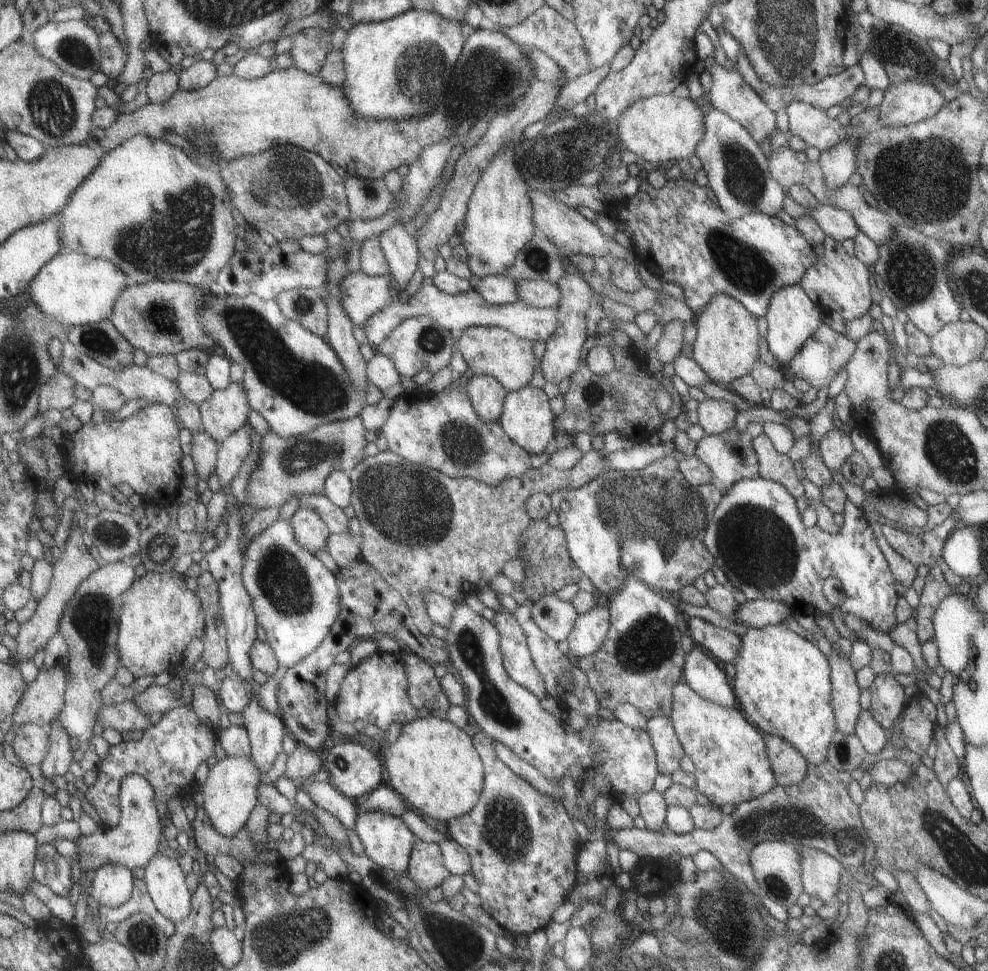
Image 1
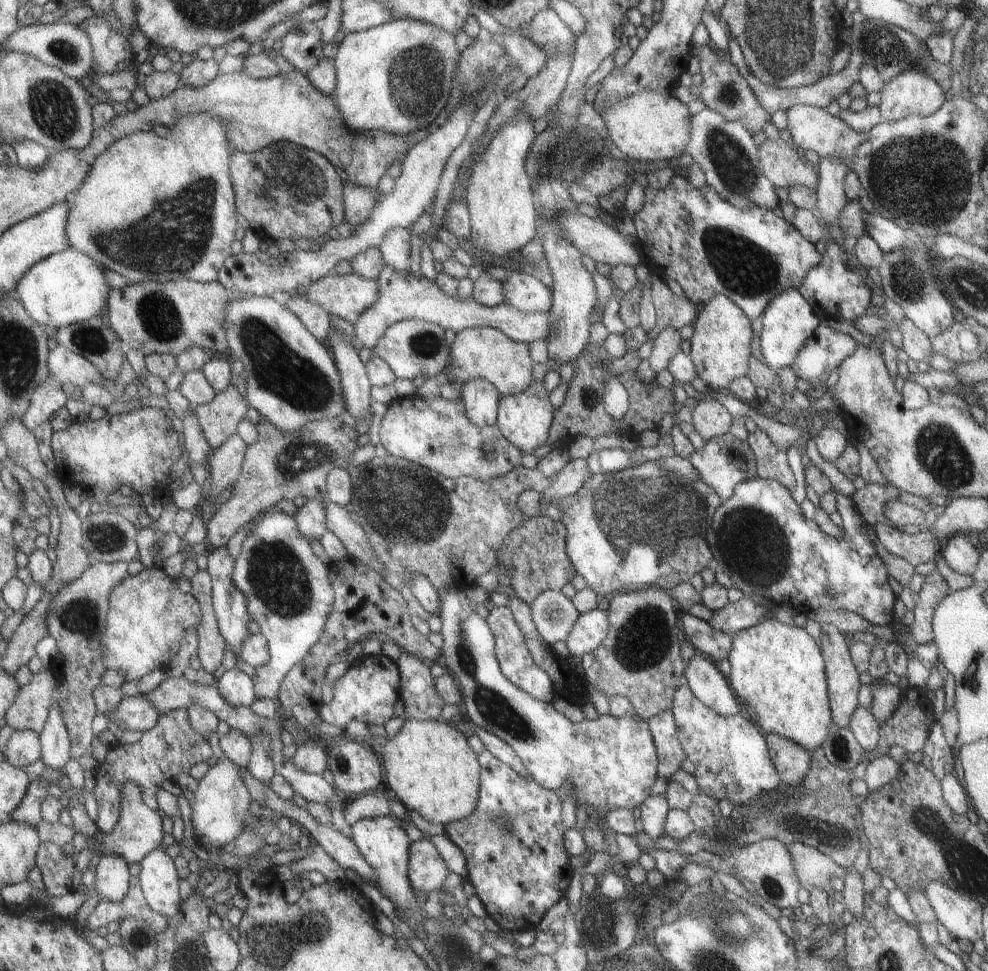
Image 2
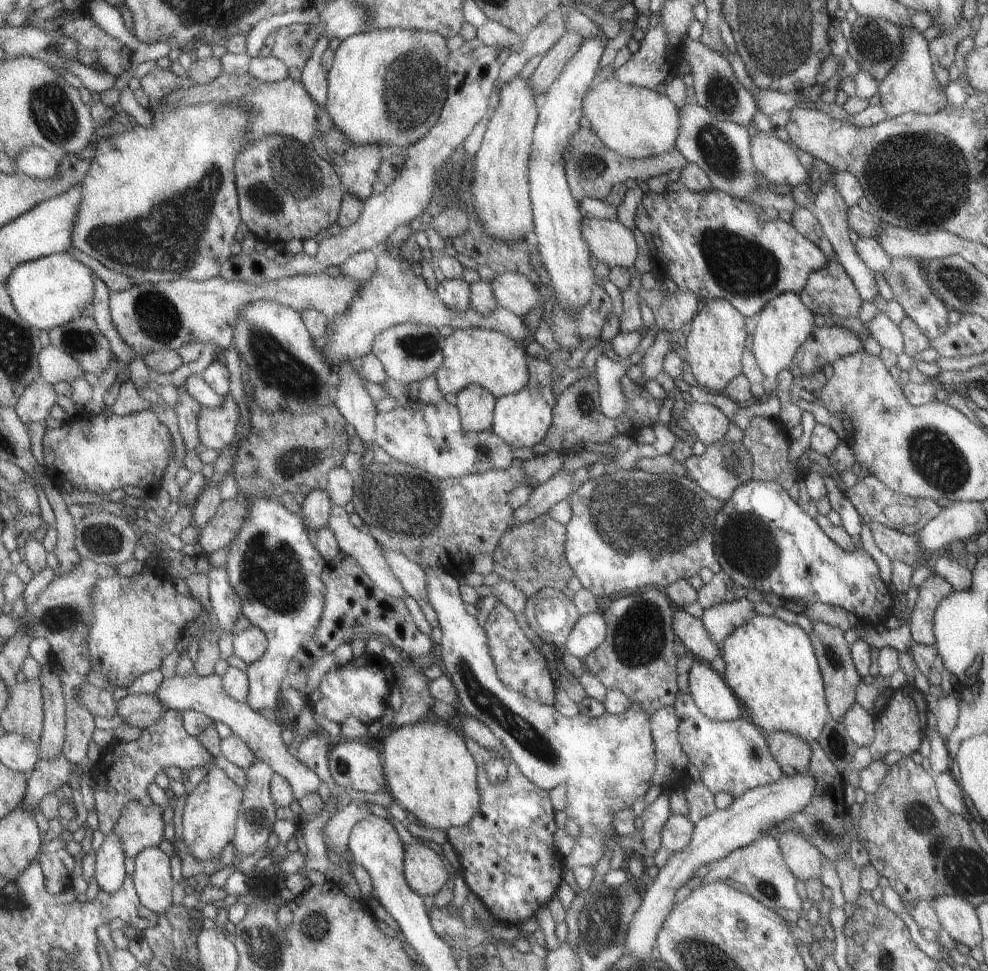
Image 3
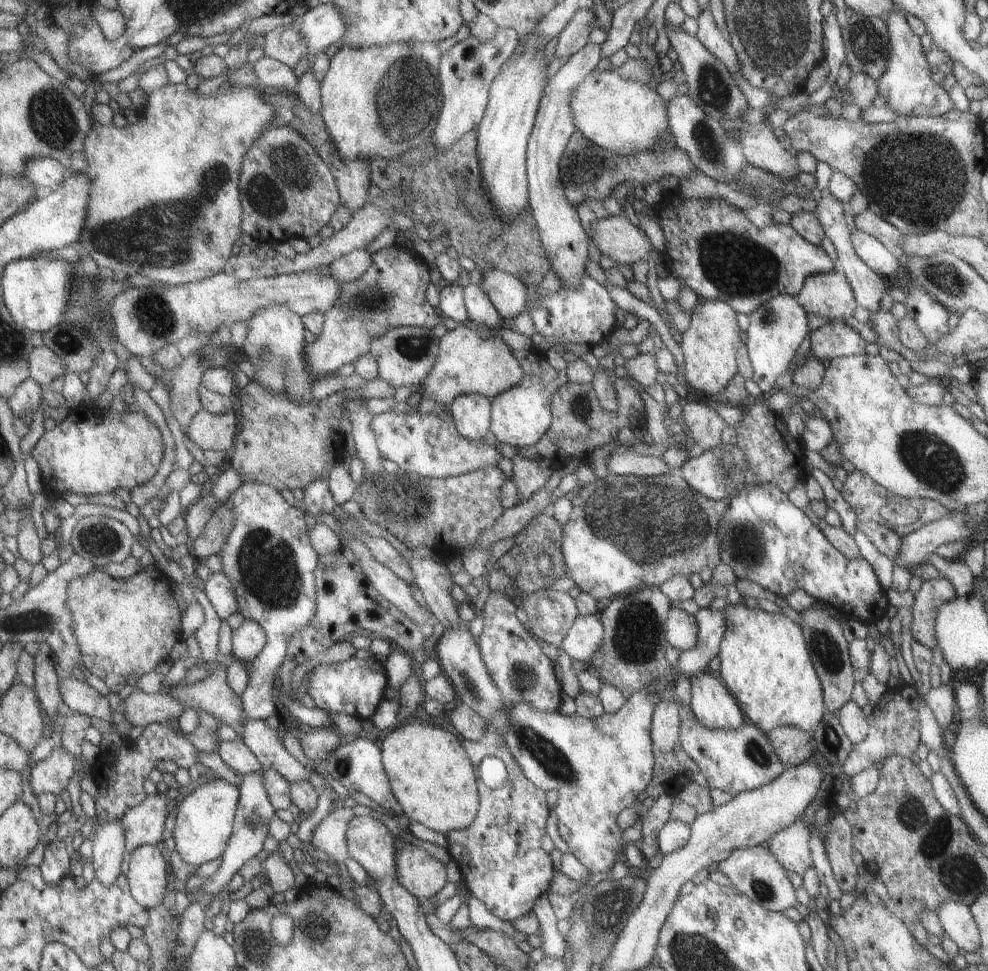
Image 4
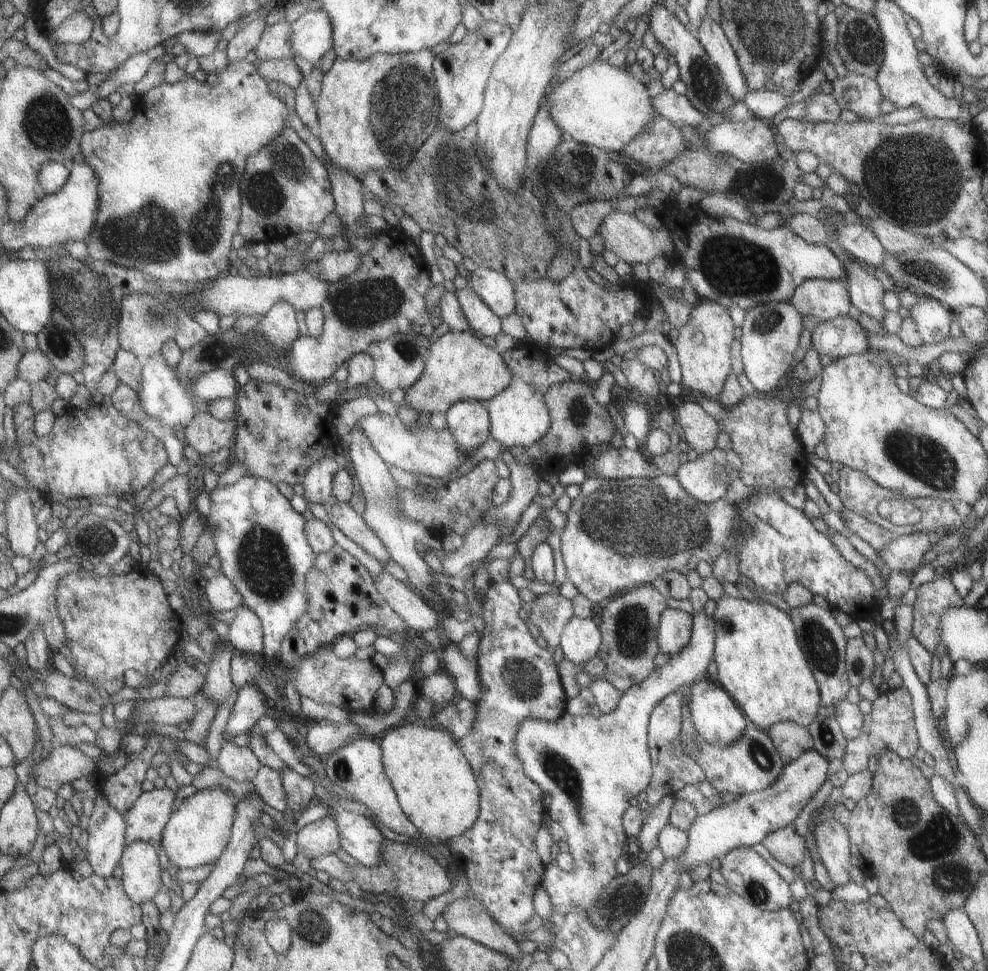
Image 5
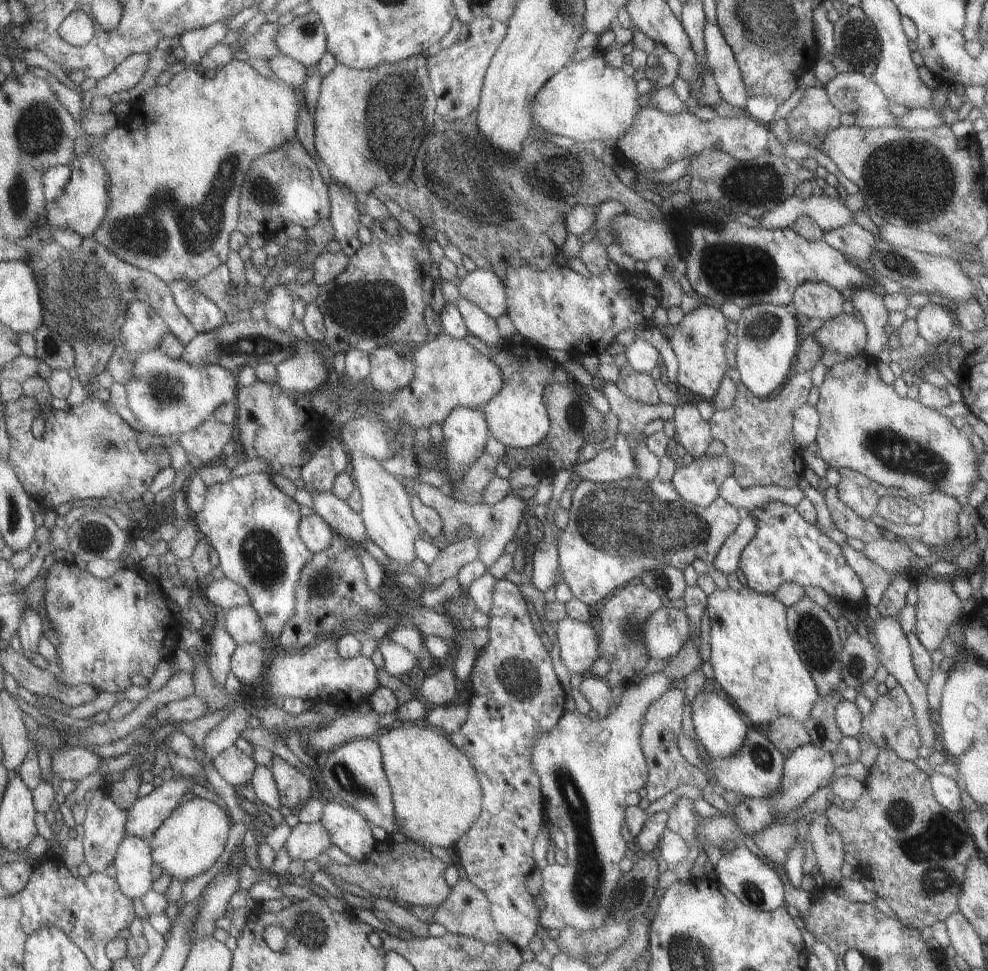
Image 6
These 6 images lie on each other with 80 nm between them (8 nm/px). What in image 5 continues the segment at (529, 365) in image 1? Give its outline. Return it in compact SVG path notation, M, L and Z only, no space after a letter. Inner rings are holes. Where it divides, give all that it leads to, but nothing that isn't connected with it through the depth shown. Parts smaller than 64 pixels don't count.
M448 331L437 342L431 344L429 356L425 360L425 372L423 376L405 392L405 405L413 408L417 415L421 412L426 414L447 413L457 402L475 400L475 402L487 402L498 396L503 390L511 385L511 368L505 362L503 353L495 348L494 343L475 335L473 331L455 332Z

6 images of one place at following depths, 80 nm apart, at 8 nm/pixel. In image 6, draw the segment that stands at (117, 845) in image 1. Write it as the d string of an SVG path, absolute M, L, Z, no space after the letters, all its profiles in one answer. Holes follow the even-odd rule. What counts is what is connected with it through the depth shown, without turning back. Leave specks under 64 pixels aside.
M174 777L173 780L156 787L149 795L140 797L138 803L130 809L126 833L147 841L153 838L155 832L158 832L181 806L181 798L189 792L192 784L198 783L197 777L187 777L191 780Z

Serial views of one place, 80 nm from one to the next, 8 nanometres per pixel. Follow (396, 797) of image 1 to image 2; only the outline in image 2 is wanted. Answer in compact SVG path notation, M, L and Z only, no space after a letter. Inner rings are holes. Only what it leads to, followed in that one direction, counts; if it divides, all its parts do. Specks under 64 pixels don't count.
M380 790L351 798L343 813L345 822L352 828L361 819L393 815L393 810L389 796Z

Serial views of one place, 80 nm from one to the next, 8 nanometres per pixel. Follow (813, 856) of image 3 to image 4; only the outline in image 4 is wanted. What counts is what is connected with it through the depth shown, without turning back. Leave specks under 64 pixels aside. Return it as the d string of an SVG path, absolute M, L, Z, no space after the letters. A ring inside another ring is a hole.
M800 818L790 825L774 832L767 840L767 850L772 852L775 860L786 870L793 874L802 874L812 866L809 853L809 830Z

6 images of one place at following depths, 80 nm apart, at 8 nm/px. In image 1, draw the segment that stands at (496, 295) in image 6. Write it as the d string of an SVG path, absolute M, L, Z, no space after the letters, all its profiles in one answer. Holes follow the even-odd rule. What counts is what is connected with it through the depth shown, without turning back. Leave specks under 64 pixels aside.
M519 279L516 282L518 300L535 308L556 308L559 304L560 290L555 283L546 280L534 281Z

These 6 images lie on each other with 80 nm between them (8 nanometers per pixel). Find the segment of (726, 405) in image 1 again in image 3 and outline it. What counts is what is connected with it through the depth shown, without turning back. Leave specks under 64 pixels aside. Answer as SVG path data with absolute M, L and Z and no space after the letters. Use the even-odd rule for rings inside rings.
M686 402L683 418L695 433L696 440L704 445L723 439L723 434L729 428L729 421L721 409L708 403Z

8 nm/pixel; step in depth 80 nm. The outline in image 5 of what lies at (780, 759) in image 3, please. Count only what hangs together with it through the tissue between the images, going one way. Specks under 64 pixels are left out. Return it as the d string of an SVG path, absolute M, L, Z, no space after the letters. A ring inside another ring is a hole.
M781 720L765 731L783 765L797 758L801 752L813 748L812 739L805 726L799 726L791 720Z

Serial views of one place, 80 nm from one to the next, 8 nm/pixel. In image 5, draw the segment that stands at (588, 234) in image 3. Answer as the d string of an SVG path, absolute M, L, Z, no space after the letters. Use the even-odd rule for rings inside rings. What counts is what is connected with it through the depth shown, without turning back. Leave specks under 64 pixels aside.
M618 210L612 211L603 218L597 233L603 240L605 249L615 253L619 261L623 261L628 265L647 264L655 256L670 256L672 248L670 233L662 225L656 230L651 230L631 214L625 214Z

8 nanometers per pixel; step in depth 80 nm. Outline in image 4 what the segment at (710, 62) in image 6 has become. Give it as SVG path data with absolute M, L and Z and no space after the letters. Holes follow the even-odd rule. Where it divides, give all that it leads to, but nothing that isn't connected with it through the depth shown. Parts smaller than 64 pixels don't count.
M708 4L700 12L697 19L697 32L695 38L730 72L736 84L736 72L739 71L736 56L725 34L717 28L715 20L709 12Z

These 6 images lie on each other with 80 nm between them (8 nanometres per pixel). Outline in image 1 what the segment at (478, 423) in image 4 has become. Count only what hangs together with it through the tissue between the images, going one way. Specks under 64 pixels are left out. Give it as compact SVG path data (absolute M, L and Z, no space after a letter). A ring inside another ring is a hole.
M474 375L468 385L468 393L484 421L499 421L510 390L507 390L495 376Z

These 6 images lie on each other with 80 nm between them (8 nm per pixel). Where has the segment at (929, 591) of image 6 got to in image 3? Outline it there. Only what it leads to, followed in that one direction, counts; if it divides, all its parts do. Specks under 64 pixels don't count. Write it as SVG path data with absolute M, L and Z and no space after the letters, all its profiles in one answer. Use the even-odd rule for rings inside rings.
M935 574L928 576L917 589L918 596L907 619L911 640L913 643L933 645L932 616L935 607L953 590L946 580Z

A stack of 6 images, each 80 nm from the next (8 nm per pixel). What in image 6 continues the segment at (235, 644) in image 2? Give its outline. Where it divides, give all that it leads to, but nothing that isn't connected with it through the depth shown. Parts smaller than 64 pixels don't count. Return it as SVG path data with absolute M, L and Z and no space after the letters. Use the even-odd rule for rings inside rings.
M224 577L214 580L206 590L206 596L213 606L219 606L225 612L231 608L251 604L249 590L233 580Z

